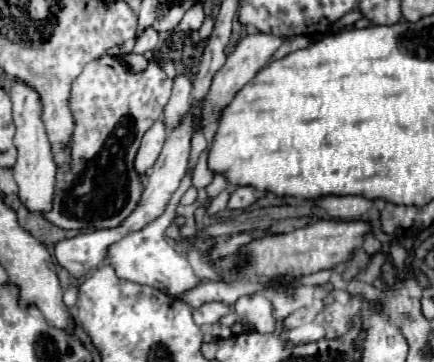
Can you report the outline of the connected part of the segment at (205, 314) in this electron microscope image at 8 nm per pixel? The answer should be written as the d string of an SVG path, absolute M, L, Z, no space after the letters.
M203 303L201 307L193 309L193 319L197 321L197 325L209 327L209 325L217 323L219 317L227 315L229 311L231 311L231 307L227 307L223 303Z

